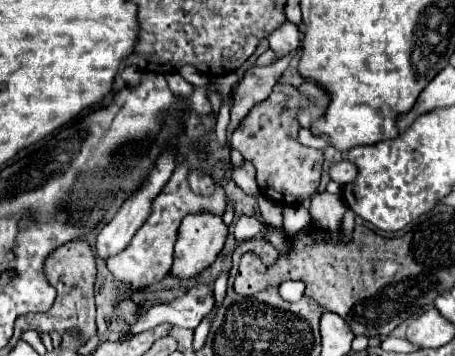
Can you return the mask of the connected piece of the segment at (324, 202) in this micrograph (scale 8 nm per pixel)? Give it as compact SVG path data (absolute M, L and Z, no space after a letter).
M315 193L311 197L311 219L325 227L327 231L337 231L339 221L343 219L343 213L347 211L347 205L341 201L339 195L331 193Z

